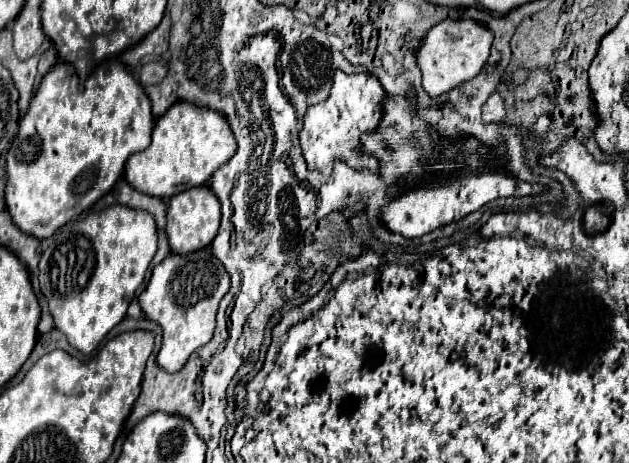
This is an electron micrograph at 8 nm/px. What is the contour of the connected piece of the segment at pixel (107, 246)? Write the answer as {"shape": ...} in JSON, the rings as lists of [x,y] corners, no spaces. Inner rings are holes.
{"shape":[[[110,206],[100,214],[90,214],[84,220],[62,226],[52,244],[44,250],[40,260],[40,290],[48,300],[54,326],[68,338],[68,342],[82,354],[90,354],[106,338],[106,334],[122,322],[136,288],[142,284],[150,260],[156,252],[156,220],[144,210],[128,206]]]}

